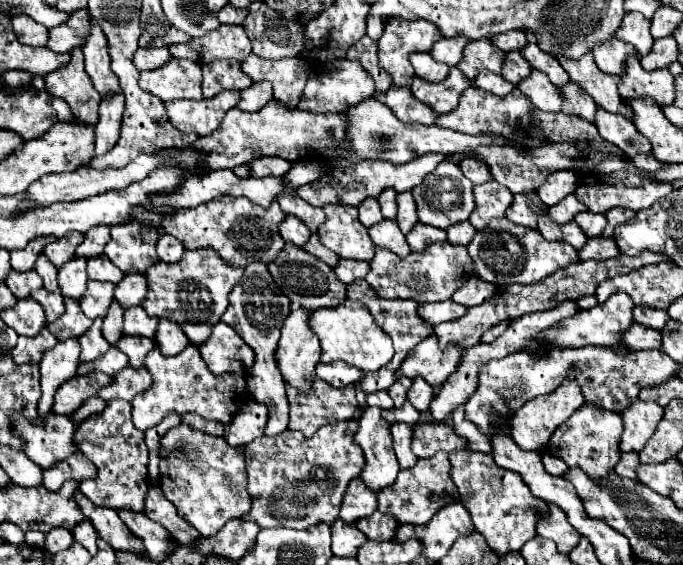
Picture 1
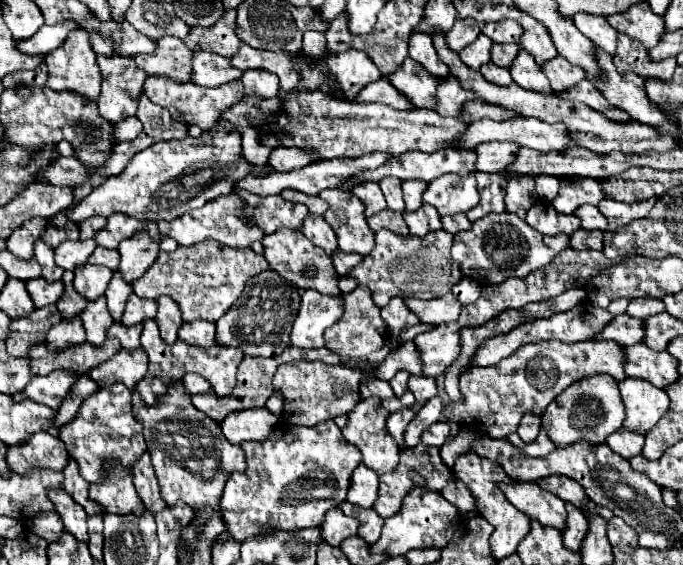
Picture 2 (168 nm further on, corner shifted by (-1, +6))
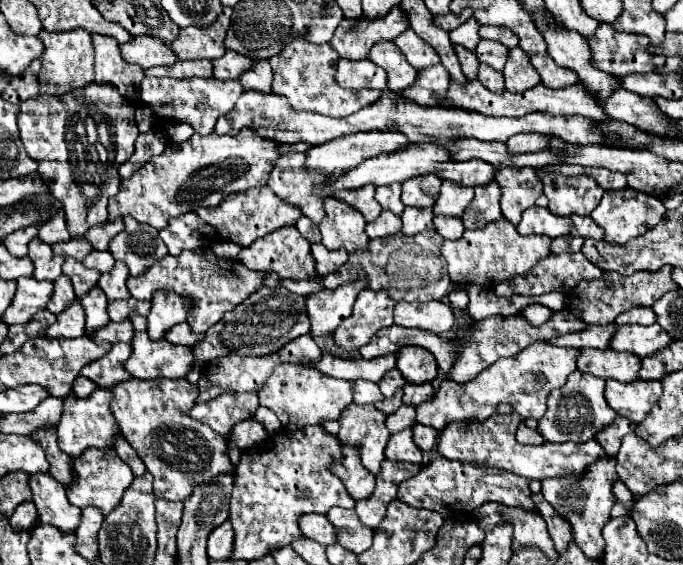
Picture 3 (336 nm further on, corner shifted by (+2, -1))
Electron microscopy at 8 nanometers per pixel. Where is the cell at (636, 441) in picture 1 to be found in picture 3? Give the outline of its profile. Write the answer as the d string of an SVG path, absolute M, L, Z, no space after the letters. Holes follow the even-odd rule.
M607 379L605 399L615 409L617 415L631 419L633 423L641 423L647 411L659 401L661 381L633 381L621 383Z

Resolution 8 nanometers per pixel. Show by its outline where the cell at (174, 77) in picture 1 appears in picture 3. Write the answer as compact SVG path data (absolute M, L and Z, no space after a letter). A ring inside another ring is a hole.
M137 35L137 37L131 37L131 41L123 43L119 49L121 49L121 55L127 63L135 63L141 69L151 69L157 65L175 63L175 55L171 55L169 45L165 45L157 37Z

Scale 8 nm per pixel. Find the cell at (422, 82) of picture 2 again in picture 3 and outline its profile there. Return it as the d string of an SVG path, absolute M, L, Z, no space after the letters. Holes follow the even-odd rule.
M393 41L375 43L375 47L371 47L369 59L387 71L389 77L387 87L391 91L401 91L405 87L411 87L411 83L415 81L417 71L407 63L407 59L403 59L403 53L395 47Z

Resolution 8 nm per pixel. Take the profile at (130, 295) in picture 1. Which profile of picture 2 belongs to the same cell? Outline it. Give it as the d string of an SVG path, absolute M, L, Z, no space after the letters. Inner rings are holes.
M136 236L134 240L122 240L122 244L118 246L118 252L122 256L118 272L128 284L132 284L156 260L158 240L146 240L146 236Z

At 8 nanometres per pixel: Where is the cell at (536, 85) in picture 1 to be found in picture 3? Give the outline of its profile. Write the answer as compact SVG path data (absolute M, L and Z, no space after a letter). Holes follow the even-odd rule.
M521 47L509 49L507 63L503 67L503 77L507 91L525 91L539 83L539 75L535 75L531 63L527 63L527 53Z

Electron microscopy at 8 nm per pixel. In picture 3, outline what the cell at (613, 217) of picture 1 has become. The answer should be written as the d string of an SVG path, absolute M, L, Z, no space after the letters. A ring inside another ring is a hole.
M625 187L625 189L619 189L619 191L605 191L601 203L591 213L591 217L599 227L603 227L603 231L605 231L603 239L605 241L623 245L629 239L643 235L645 231L653 229L665 217L665 207L663 207L663 201L659 197L647 195L643 191L635 191L631 187Z

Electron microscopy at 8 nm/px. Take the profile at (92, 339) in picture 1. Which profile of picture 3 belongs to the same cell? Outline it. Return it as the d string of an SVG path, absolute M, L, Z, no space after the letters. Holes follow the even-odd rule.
M93 287L91 291L87 291L87 295L81 297L81 305L87 315L87 327L85 327L87 335L91 335L99 327L107 325L107 321L111 321L107 315L107 297L99 287Z

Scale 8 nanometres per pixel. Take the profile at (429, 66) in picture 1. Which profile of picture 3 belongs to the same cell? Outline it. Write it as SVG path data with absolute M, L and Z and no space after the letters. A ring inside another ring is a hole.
M411 27L399 35L395 39L395 45L401 49L401 53L405 55L405 59L415 67L415 69L423 69L423 67L433 67L439 63L439 55L435 53L435 49L427 43L423 43L423 39L419 39L415 35L415 31L411 31Z

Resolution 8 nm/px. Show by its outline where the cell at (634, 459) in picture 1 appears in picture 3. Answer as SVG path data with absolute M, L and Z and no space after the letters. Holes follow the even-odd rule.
M615 417L613 423L609 423L607 427L603 427L597 435L595 441L605 449L607 455L617 455L619 451L619 443L623 439L623 435L635 431L635 423L623 417Z

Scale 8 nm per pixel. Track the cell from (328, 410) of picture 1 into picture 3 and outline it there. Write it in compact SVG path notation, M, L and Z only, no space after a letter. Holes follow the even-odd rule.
M283 363L283 365L277 365L271 371L271 377L261 385L259 403L261 403L261 407L271 409L279 417L283 427L287 427L287 425L293 425L293 427L319 425L323 421L339 419L341 411L353 401L351 387L353 387L351 381L333 379L315 369Z

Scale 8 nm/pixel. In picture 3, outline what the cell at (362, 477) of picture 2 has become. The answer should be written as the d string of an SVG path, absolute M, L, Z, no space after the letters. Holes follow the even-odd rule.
M341 445L341 453L343 453L343 461L329 465L329 471L343 481L343 485L347 487L349 495L355 501L367 499L367 495L371 495L371 491L375 489L375 475L371 475L361 465L357 447Z

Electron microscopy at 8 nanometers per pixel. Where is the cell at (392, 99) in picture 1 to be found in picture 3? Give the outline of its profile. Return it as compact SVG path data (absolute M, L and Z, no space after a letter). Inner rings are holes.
M297 35L279 55L273 55L269 59L275 79L273 79L273 93L287 97L293 109L297 111L315 111L327 117L349 117L351 113L375 103L383 91L375 89L363 89L363 91L351 91L343 89L335 81L335 61L339 55L335 55L333 47L329 43L315 45L305 35Z

